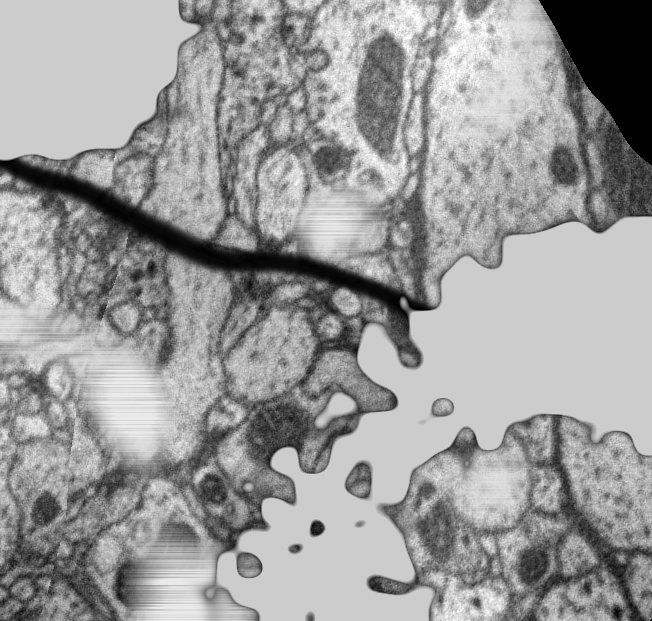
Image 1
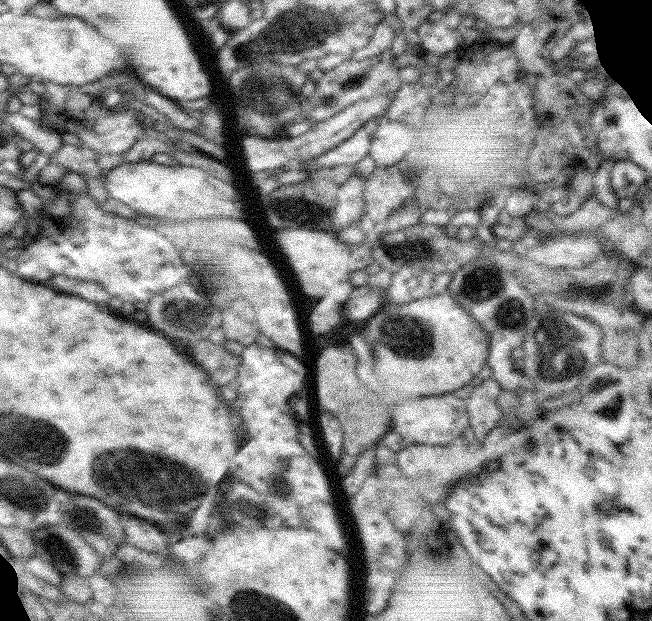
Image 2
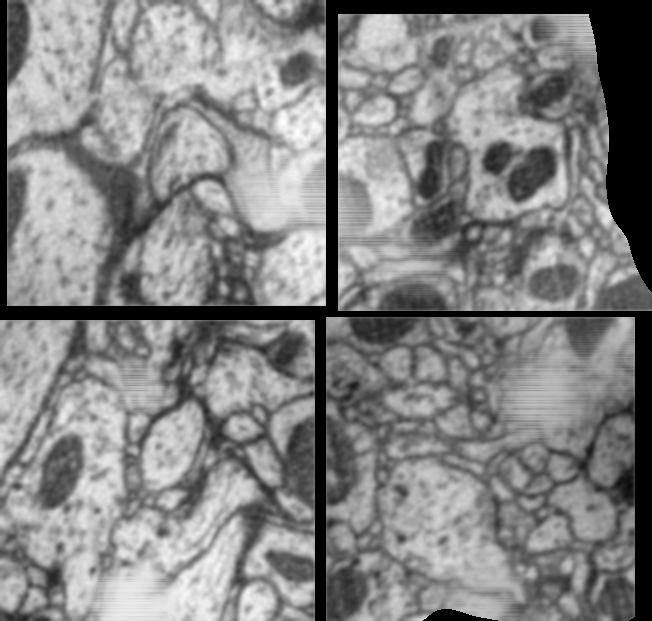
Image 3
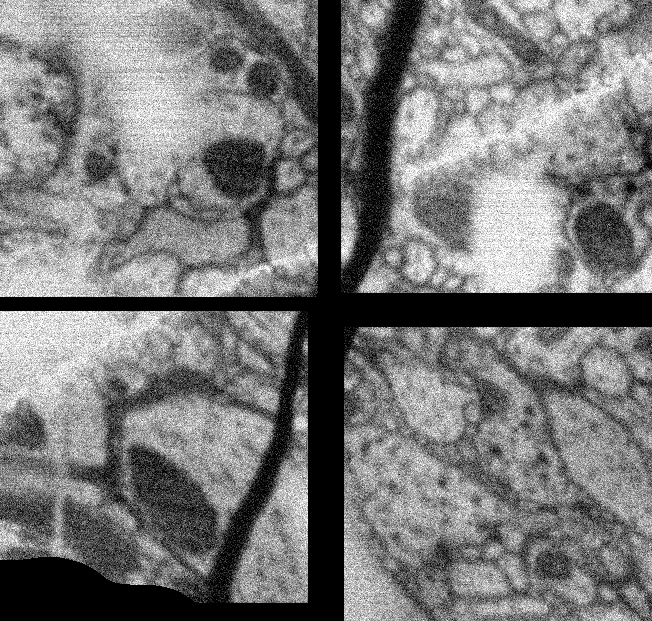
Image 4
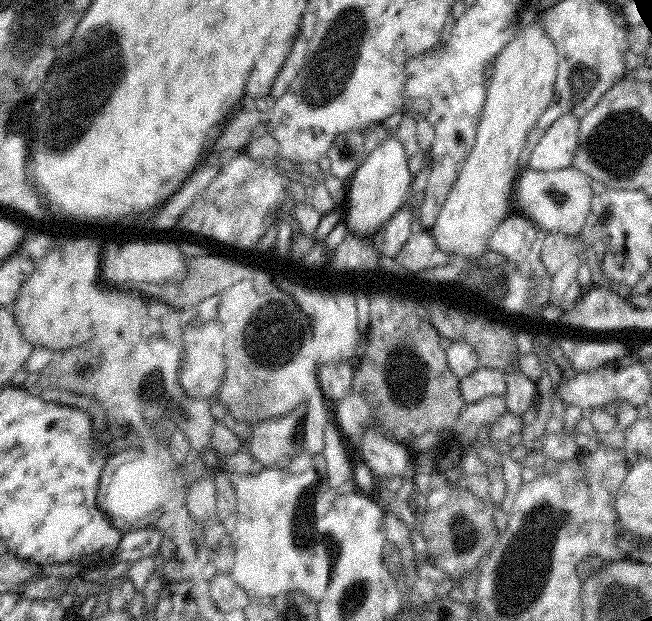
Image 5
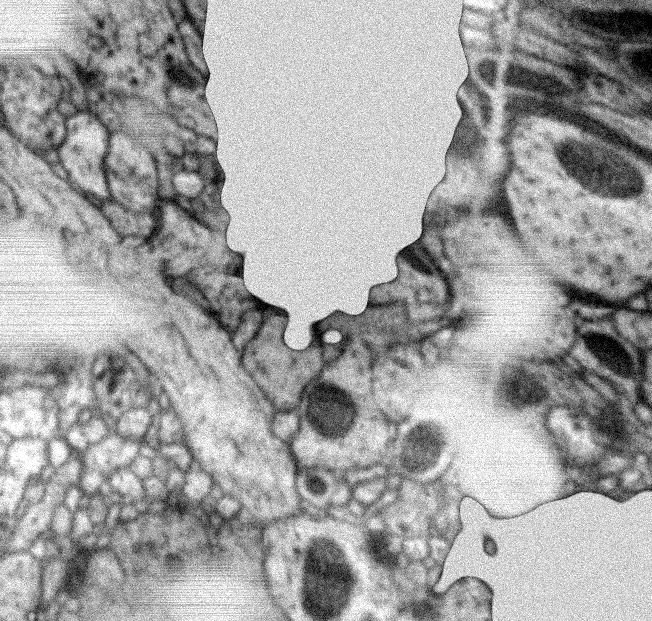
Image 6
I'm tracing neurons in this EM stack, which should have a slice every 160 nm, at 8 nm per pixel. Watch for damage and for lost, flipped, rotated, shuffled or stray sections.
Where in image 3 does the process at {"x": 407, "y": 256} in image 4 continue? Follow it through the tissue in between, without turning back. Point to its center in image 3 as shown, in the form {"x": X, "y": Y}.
{"x": 241, "y": 429}

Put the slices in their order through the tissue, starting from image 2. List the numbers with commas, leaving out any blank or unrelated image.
2, 4, 3, 5, 1, 6

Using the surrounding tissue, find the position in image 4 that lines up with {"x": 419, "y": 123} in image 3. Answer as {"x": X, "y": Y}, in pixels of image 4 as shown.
{"x": 190, "y": 61}

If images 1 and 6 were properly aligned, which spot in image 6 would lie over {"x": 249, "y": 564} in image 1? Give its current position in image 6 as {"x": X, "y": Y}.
{"x": 391, "y": 519}

